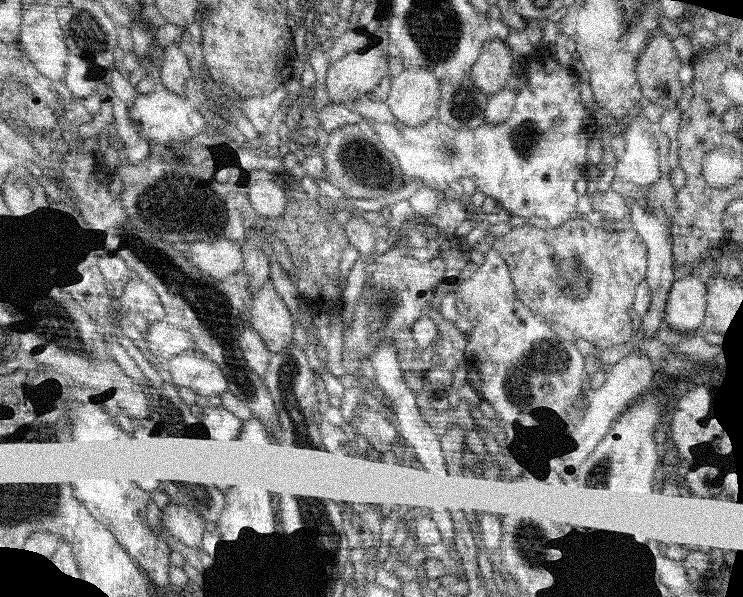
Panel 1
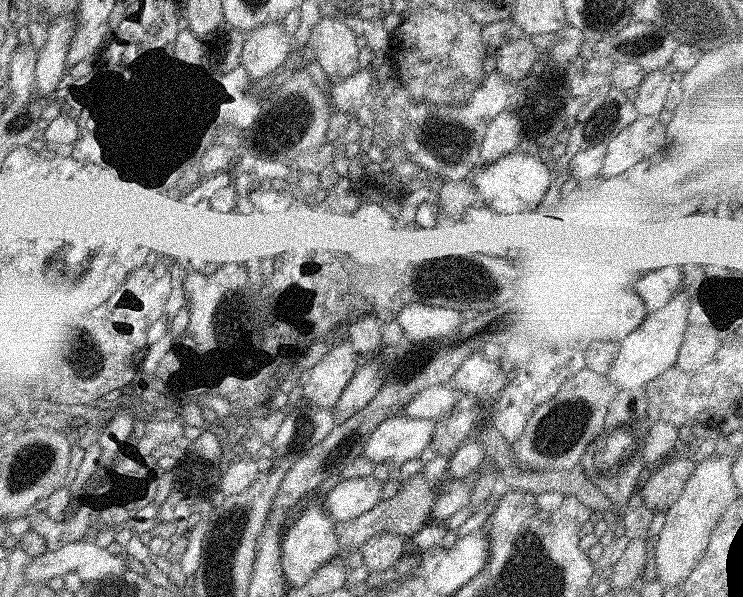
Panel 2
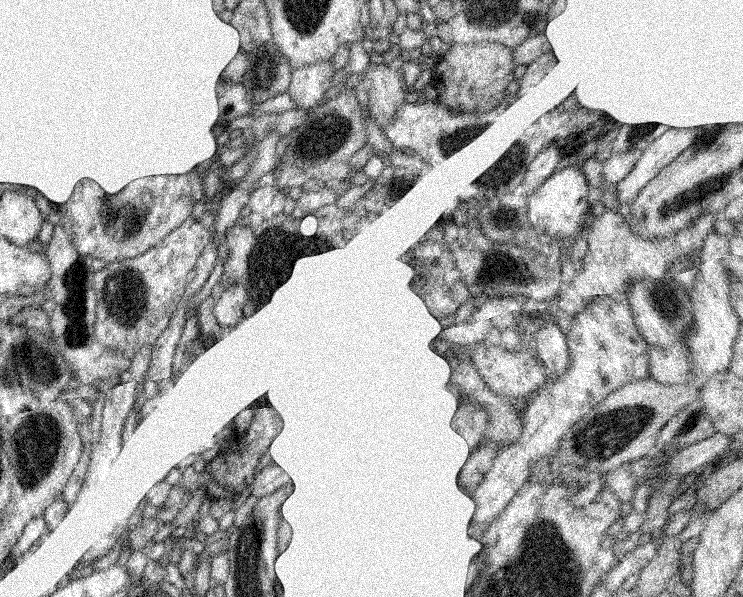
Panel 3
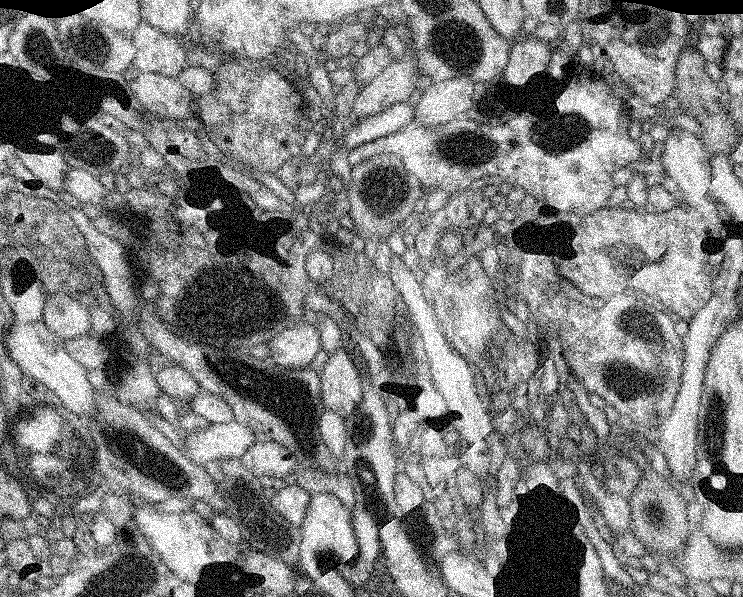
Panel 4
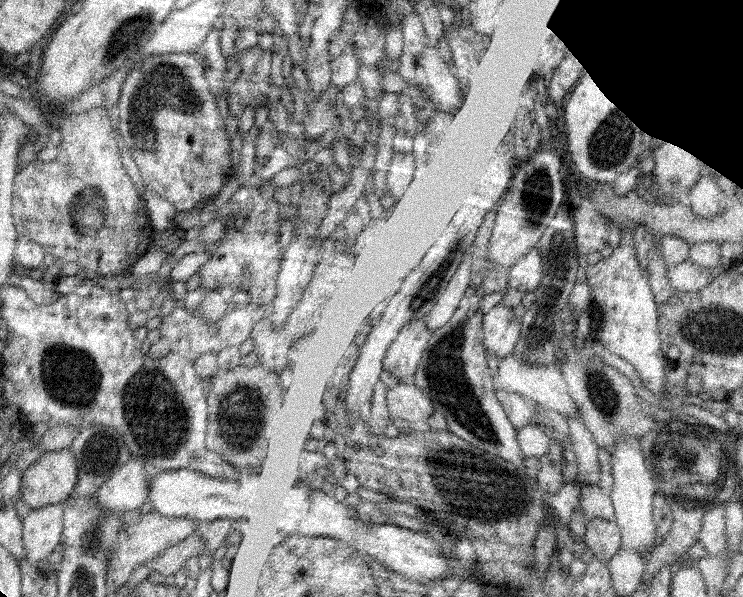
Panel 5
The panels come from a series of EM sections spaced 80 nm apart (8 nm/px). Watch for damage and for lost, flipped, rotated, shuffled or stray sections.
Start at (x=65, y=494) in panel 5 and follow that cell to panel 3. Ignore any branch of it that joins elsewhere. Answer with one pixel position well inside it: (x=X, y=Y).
(x=249, y=26)

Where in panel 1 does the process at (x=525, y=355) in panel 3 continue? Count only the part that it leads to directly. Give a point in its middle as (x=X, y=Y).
(x=138, y=298)

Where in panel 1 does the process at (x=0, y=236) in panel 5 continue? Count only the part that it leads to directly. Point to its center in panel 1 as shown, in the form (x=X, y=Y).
(x=639, y=163)

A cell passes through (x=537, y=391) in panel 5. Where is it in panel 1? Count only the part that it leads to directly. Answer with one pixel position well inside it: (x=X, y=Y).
(x=164, y=340)

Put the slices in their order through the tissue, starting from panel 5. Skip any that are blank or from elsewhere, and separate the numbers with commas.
5, 4, 1, 2, 3

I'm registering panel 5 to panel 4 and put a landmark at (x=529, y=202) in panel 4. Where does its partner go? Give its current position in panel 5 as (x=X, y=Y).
(x=132, y=306)

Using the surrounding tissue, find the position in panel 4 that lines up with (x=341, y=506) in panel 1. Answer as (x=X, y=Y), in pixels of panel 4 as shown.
(x=443, y=507)

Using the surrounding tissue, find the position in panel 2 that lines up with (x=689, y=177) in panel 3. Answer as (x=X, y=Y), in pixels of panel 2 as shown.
(x=655, y=175)

